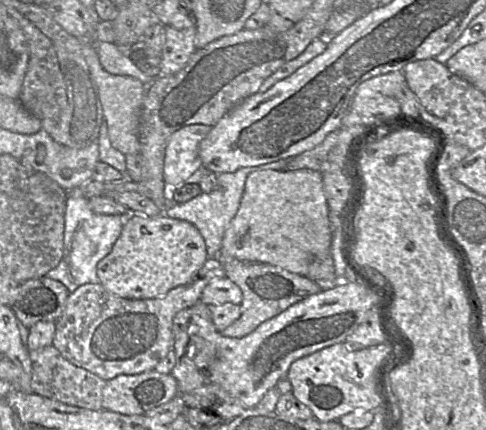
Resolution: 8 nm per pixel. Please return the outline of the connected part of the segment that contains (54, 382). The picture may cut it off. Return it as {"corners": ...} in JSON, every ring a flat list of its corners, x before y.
{"corners":[[53,346,32,351,30,356,32,361,30,392,74,407,95,411,103,410,102,391,106,384,105,380,71,364]]}

